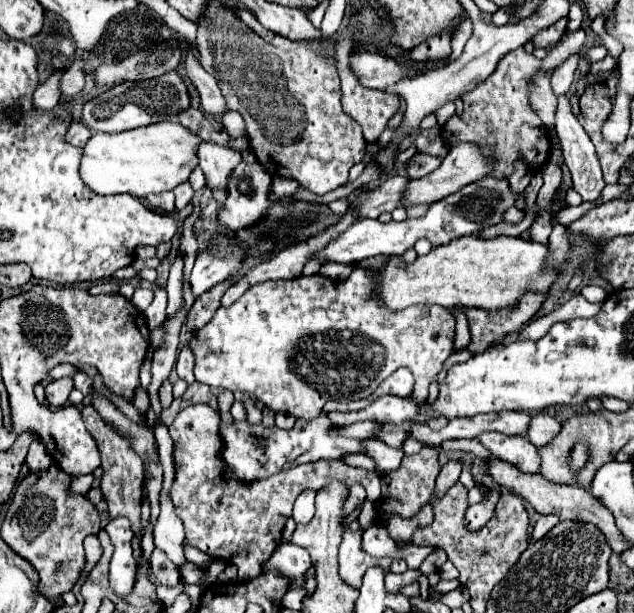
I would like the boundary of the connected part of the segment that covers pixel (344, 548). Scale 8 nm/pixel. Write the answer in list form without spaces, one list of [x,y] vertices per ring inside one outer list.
[[[346,529],[342,533],[342,543],[340,543],[340,553],[338,553],[338,563],[340,563],[340,579],[352,585],[354,589],[360,587],[362,575],[366,573],[368,567],[382,567],[384,571],[390,569],[390,559],[388,557],[370,557],[368,553],[362,551],[362,533],[360,531],[350,531]]]

